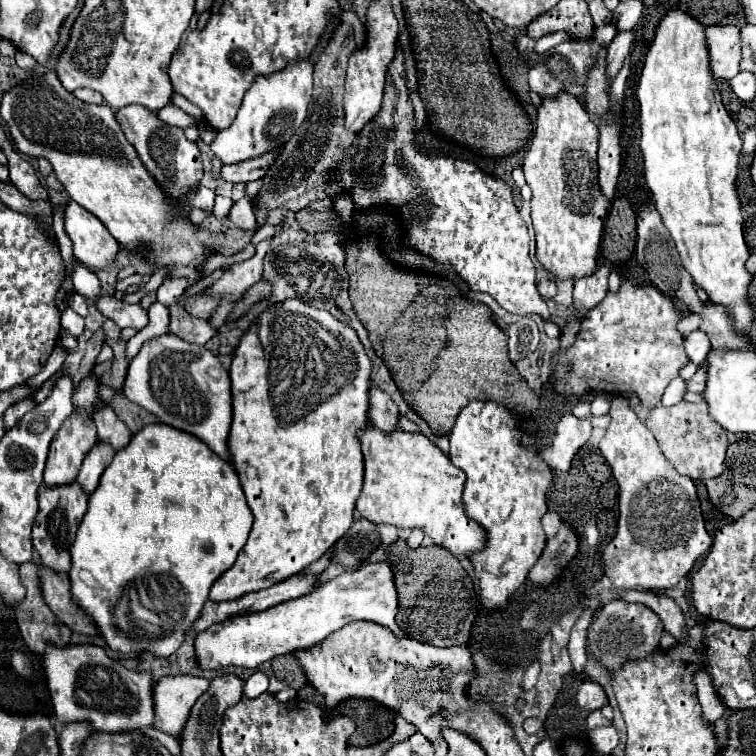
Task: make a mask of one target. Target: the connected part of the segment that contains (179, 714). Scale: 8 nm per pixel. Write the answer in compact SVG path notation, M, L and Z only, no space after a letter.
M166 676L154 686L154 706L156 706L156 722L154 726L162 732L168 732L180 738L182 728L188 720L190 708L198 700L200 694L208 688L208 680L196 676Z

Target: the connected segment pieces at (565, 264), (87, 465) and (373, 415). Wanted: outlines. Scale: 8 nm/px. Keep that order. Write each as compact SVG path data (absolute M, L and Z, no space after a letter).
M558 94L556 98L542 100L538 108L536 132L532 144L524 156L526 182L532 188L532 224L536 232L536 258L556 280L578 280L594 274L598 268L598 248L602 238L602 218L606 220L610 200L598 186L598 126L590 120L584 106L570 94Z
M98 440L94 444L94 448L90 450L90 454L86 454L86 458L82 462L82 468L78 472L78 478L76 478L82 484L86 494L92 494L96 490L98 480L100 480L102 472L106 470L106 466L112 462L114 454L116 454L116 450L102 440Z
M370 388L370 422L382 432L392 432L398 428L398 406L378 388Z

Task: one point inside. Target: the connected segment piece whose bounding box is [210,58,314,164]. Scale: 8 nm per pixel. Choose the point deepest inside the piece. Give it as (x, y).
(273, 109)

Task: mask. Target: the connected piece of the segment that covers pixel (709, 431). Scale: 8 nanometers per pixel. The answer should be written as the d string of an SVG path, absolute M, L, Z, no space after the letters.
M678 402L676 406L670 406L670 408L664 408L664 406L652 408L648 412L648 418L644 420L644 424L654 434L666 460L680 474L684 474L692 480L716 478L722 474L724 456L726 456L726 448L728 448L726 430L722 430L722 426L718 426L710 418L710 414L706 410L706 402L698 402L698 404Z

